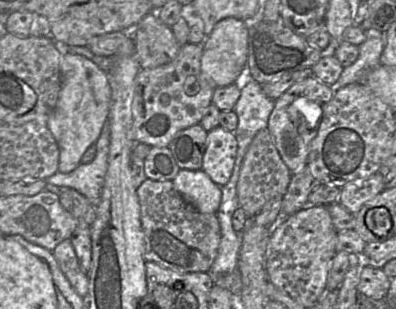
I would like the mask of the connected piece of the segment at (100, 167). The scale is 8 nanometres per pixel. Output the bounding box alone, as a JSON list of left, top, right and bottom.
[46,121,110,208]

